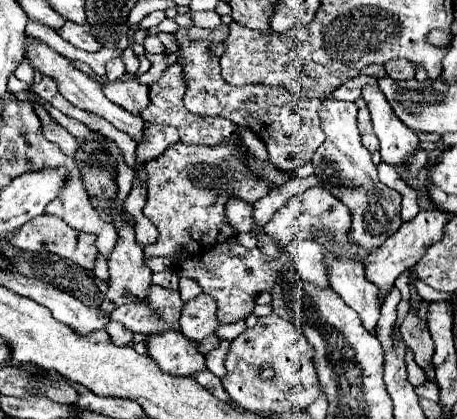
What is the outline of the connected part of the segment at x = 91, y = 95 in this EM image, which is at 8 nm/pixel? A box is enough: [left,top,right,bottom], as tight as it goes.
[26,34,146,142]

